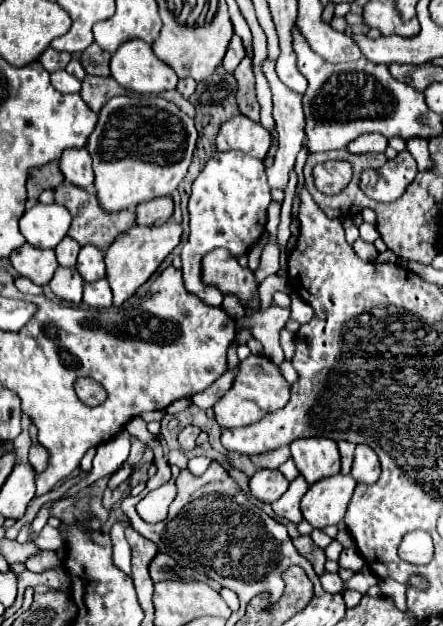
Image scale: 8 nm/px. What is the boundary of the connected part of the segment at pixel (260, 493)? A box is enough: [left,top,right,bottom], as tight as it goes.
[250,469,288,503]

